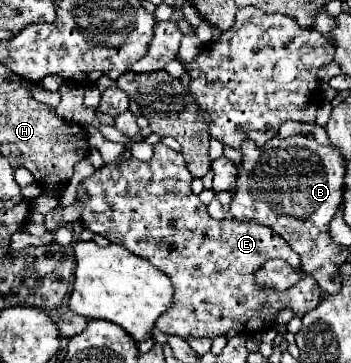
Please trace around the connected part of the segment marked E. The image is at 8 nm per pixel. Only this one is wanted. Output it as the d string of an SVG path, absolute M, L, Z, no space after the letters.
M162 142L154 146L154 156L148 162L140 162L136 158L116 158L116 162L96 170L90 178L82 180L78 186L78 200L82 202L82 224L94 234L108 238L112 244L122 244L130 252L140 258L146 258L150 264L160 268L174 284L174 306L158 318L158 330L168 336L180 336L184 340L190 338L216 338L226 336L230 330L236 330L244 336L256 336L270 326L274 326L276 314L282 308L292 308L296 316L304 316L320 304L322 290L316 286L314 278L304 276L290 290L276 292L272 288L262 288L254 284L254 272L264 266L270 258L280 258L290 266L298 268L300 256L288 246L284 238L280 238L272 228L266 228L256 222L240 222L240 220L214 220L206 212L206 206L200 202L196 194L192 194L192 174L188 172L186 160L182 154L170 150Z

